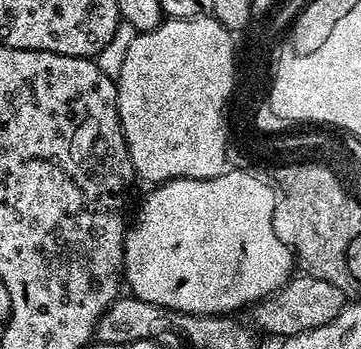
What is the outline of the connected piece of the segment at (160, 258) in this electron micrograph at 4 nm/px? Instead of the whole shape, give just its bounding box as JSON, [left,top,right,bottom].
[123,168,295,316]

